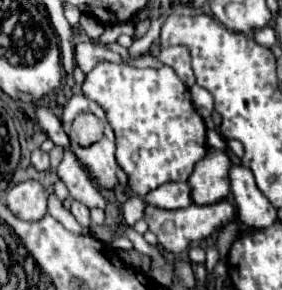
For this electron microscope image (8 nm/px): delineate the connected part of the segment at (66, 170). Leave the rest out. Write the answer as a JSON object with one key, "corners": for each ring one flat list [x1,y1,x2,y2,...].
{"corners":[[65,150,63,162,57,168,59,178,65,182,65,186,69,188,69,194,83,202,87,208,105,208,105,198,99,192,99,188,91,182,91,178,87,176,85,168,79,164,79,160,75,158,75,154,71,150]]}

